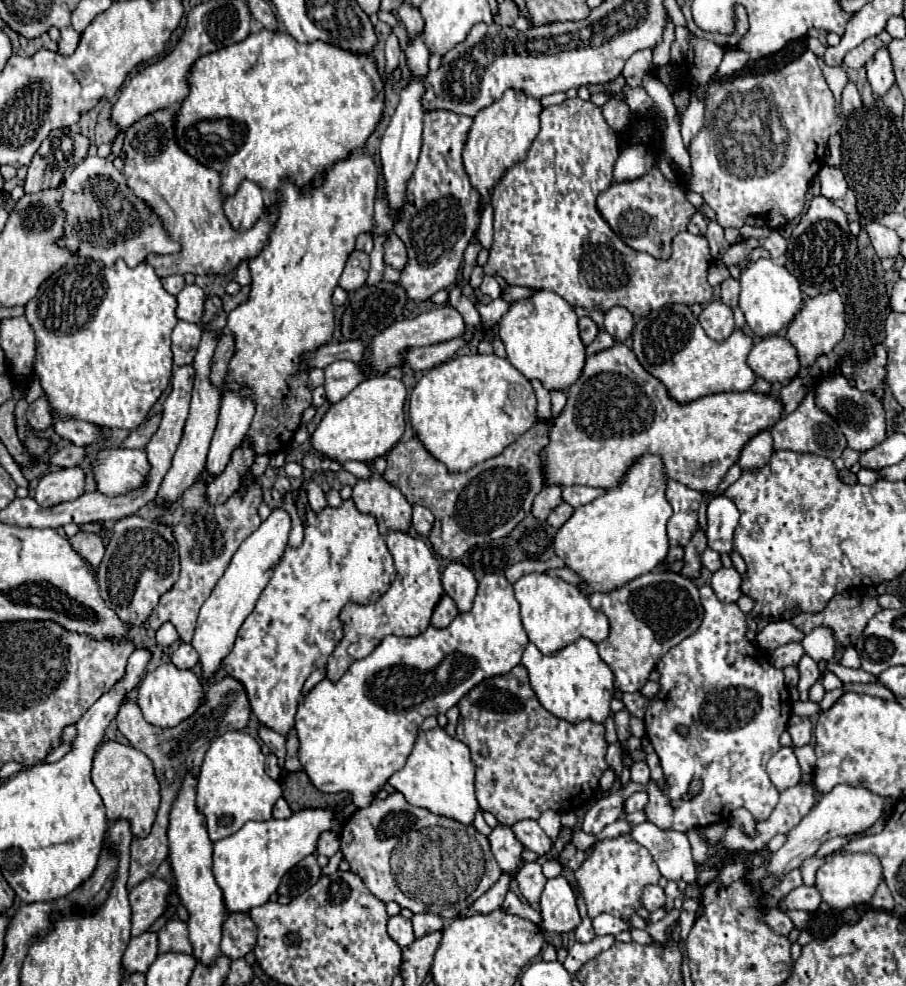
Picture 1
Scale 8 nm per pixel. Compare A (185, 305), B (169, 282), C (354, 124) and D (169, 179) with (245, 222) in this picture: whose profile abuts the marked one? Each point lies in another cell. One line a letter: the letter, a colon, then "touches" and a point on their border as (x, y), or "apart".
A: apart
B: apart
C: touches (242, 182)
D: touches (231, 225)

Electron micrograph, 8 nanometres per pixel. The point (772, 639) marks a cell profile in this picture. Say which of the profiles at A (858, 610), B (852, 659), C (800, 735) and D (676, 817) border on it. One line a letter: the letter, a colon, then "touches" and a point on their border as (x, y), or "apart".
A: touches (795, 625)
B: apart
C: apart
D: touches (761, 647)

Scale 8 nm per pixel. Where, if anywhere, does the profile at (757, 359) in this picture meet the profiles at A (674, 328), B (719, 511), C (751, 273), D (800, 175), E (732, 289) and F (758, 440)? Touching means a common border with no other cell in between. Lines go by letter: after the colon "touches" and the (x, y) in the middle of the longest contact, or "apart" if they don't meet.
A: touches (747, 361)
B: apart
C: touches (769, 335)
D: apart
E: apart
F: apart

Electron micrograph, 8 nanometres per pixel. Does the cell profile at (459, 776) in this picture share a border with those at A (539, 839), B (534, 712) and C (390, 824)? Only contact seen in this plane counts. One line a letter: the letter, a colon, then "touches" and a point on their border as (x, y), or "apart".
A: apart
B: touches (473, 766)
C: touches (430, 810)

